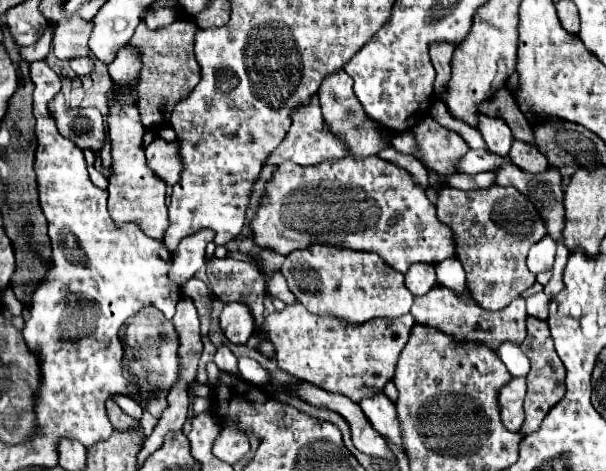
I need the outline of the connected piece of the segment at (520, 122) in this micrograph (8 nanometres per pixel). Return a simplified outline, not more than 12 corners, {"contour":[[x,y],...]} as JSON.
{"contour":[[502,87],[480,103],[480,113],[500,117],[514,139],[532,143],[532,129],[510,91]]}

